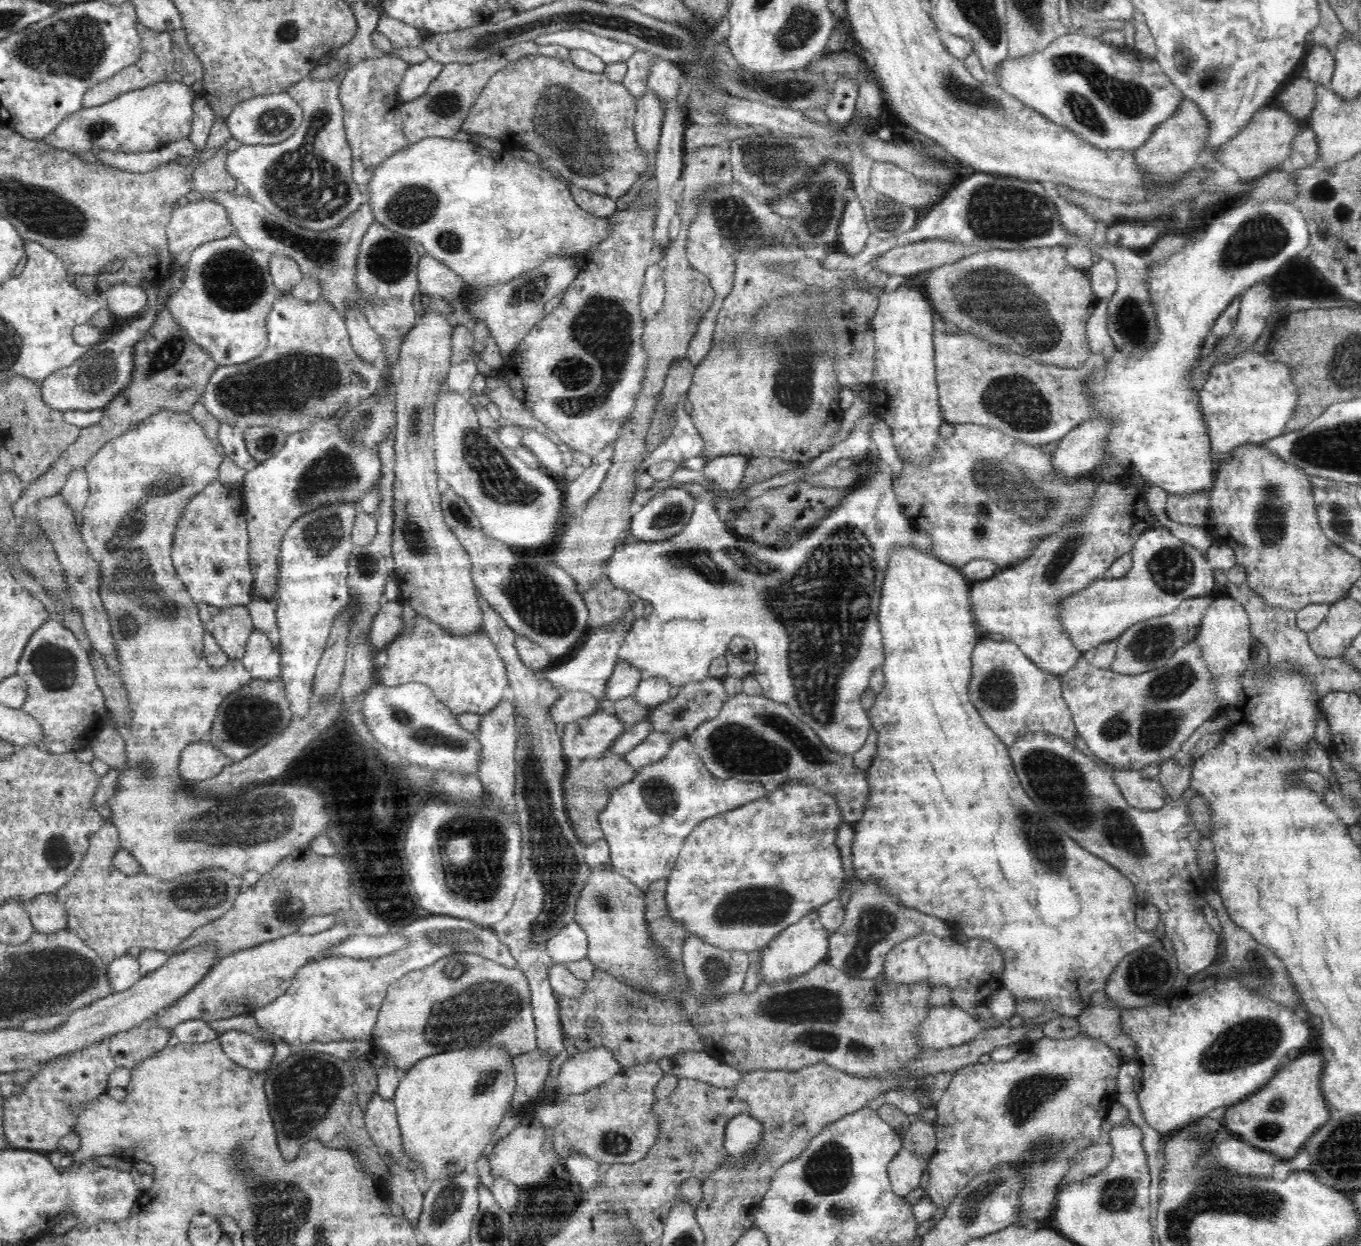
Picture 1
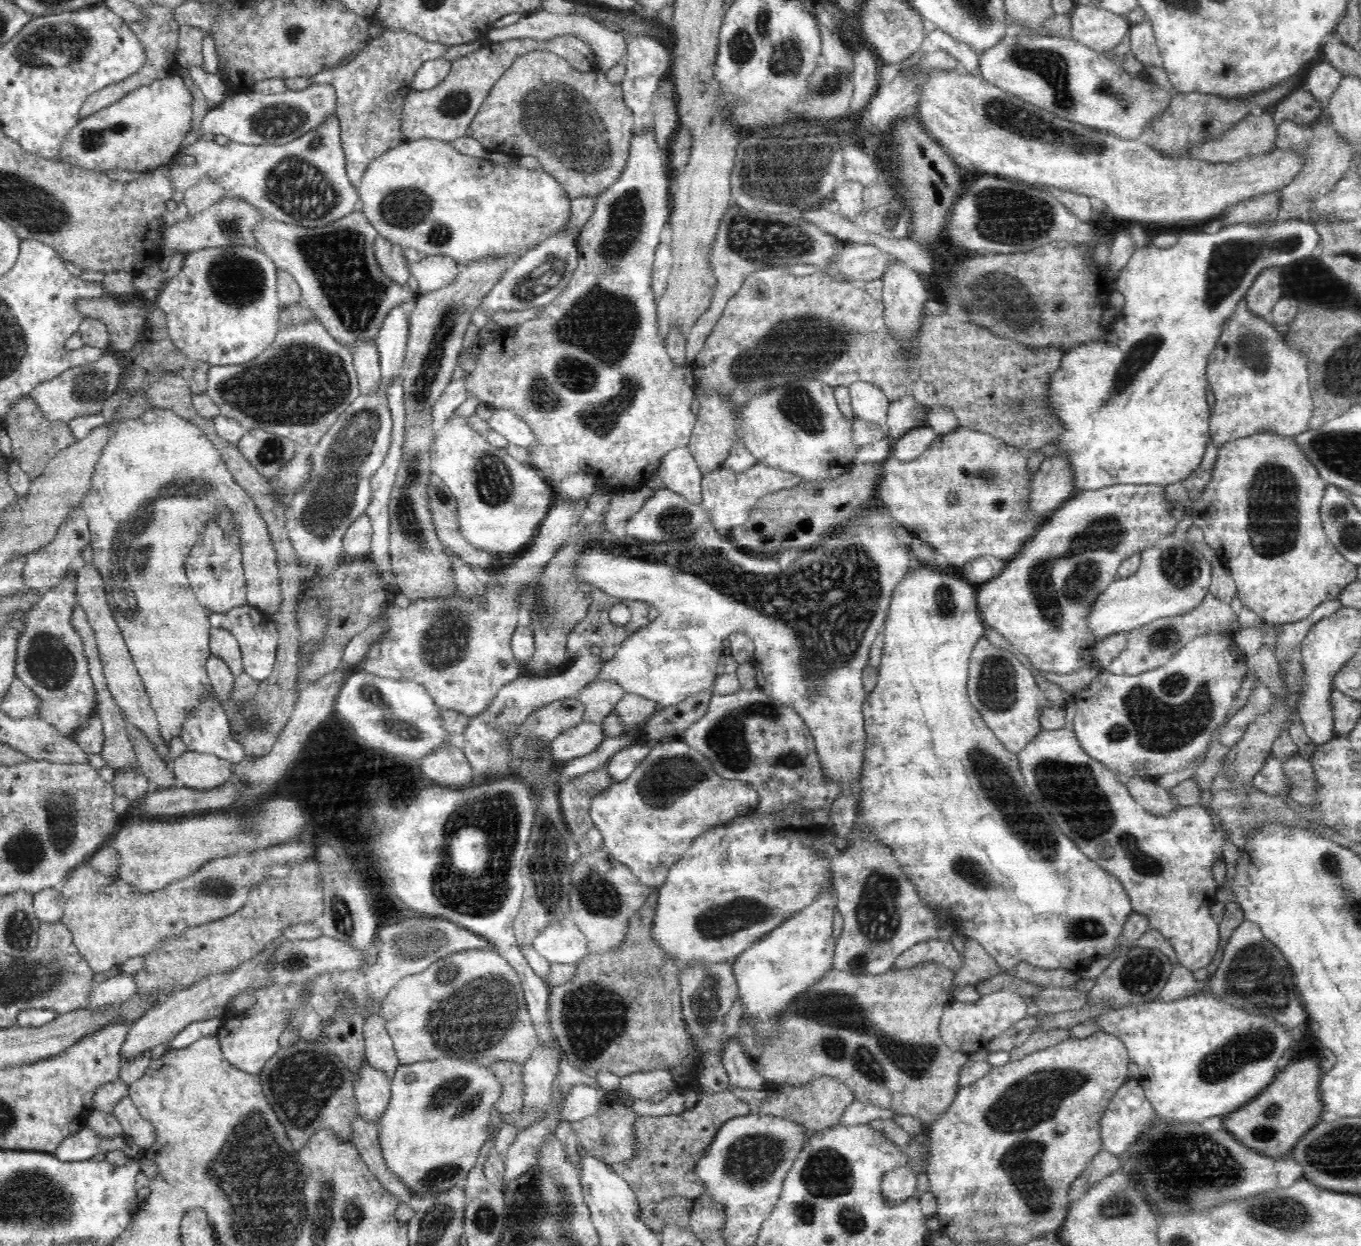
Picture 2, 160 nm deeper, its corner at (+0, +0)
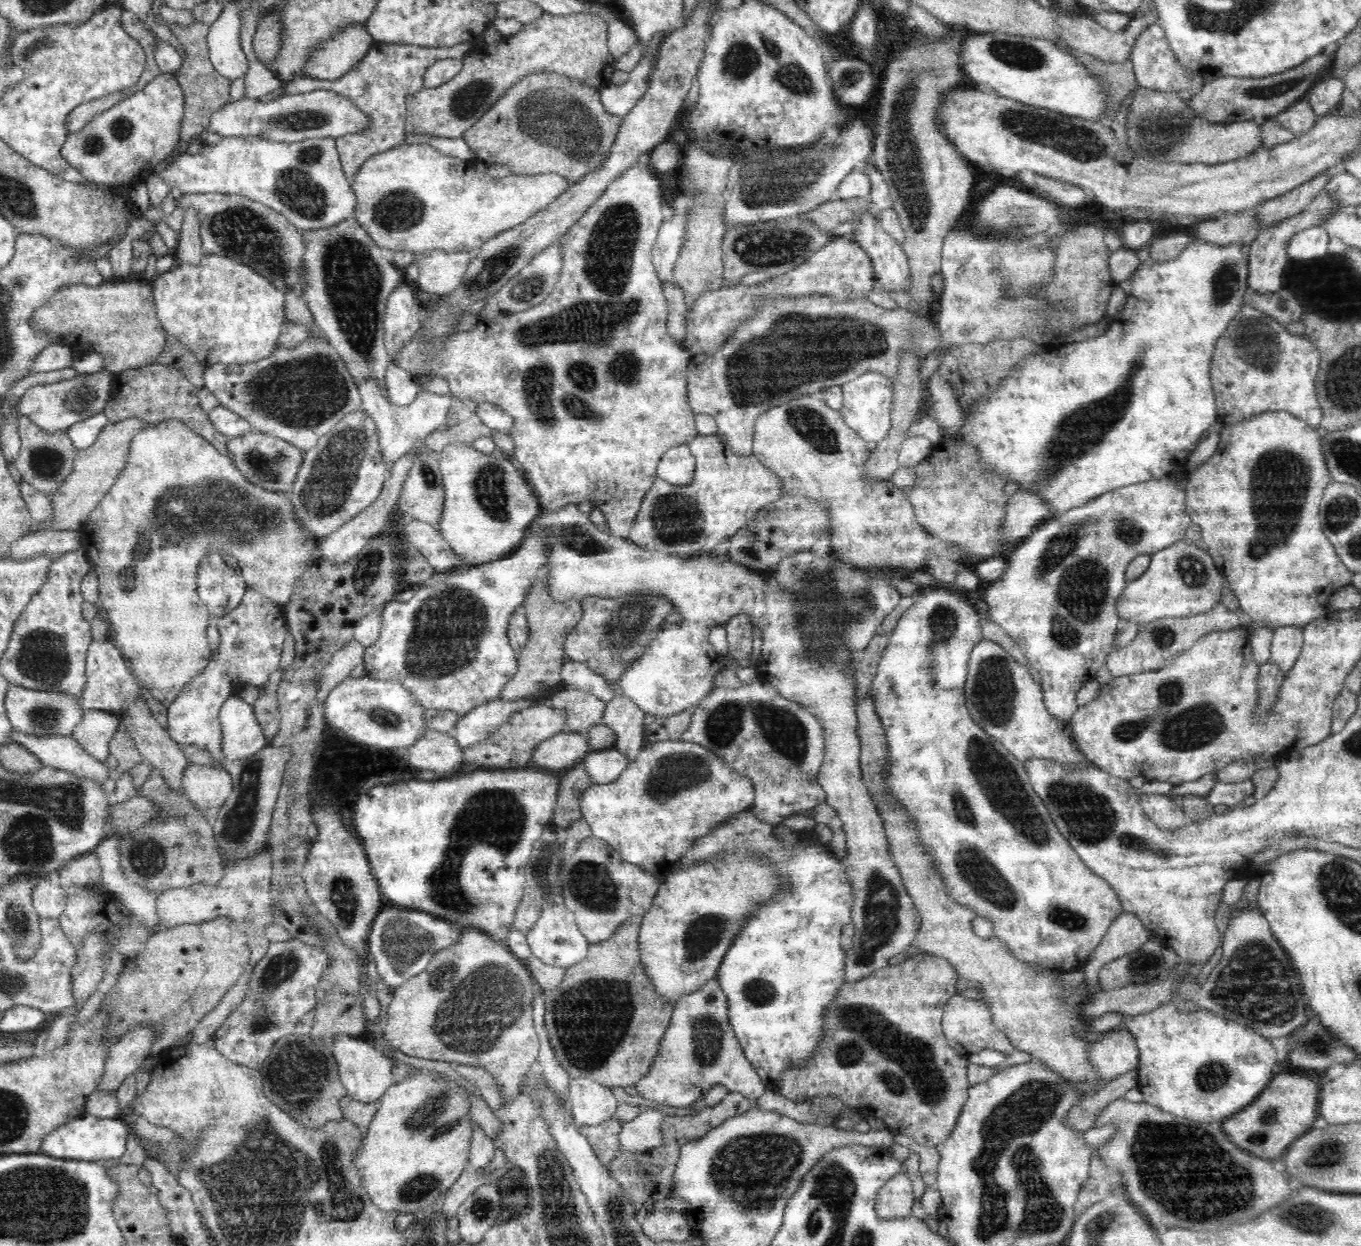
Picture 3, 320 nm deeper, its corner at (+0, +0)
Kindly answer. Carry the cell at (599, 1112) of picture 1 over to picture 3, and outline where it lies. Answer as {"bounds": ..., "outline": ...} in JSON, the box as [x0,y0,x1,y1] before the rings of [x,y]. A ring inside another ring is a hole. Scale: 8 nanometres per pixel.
{"bounds":[578,1119,623,1167],"outline":[[[611,1119],[596,1124],[596,1126],[580,1126],[578,1130],[589,1141],[594,1153],[601,1163],[608,1167],[620,1150],[620,1136],[623,1123]]]}

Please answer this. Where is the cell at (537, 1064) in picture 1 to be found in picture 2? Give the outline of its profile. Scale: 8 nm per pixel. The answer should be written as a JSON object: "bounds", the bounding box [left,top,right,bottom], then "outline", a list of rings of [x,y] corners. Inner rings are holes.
{"bounds":[487,1060,525,1114],"outline":[[[500,1060],[494,1062],[494,1064],[487,1065],[487,1068],[492,1069],[494,1077],[502,1085],[501,1095],[499,1099],[496,1099],[495,1108],[501,1114],[520,1111],[523,1107],[525,1093],[524,1079],[522,1079],[524,1066],[517,1062]]]}

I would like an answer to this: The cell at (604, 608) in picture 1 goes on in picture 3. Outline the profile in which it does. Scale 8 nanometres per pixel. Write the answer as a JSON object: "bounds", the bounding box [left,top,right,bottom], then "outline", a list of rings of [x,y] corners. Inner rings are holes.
{"bounds":[564,595,674,696],"outline":[[[637,595],[617,598],[588,596],[582,601],[583,615],[568,633],[564,650],[566,659],[584,663],[590,671],[603,676],[615,696],[623,695],[618,680],[646,652],[648,644],[666,625],[664,618],[674,612],[673,604],[658,596]]]}

